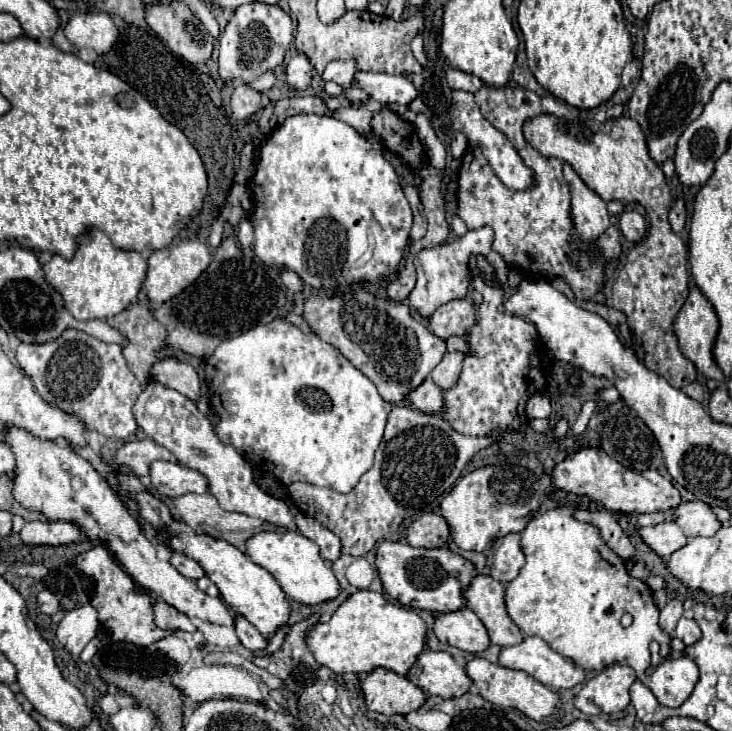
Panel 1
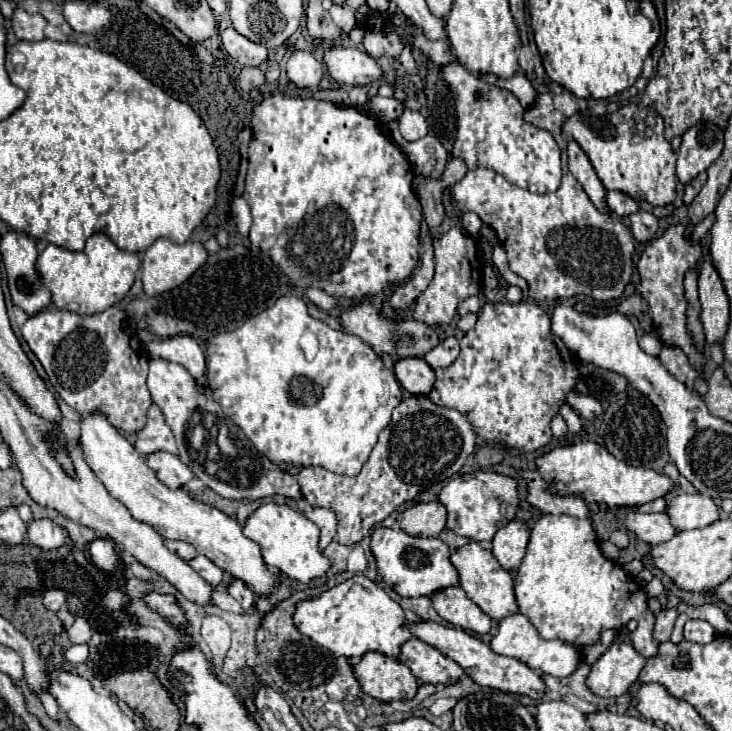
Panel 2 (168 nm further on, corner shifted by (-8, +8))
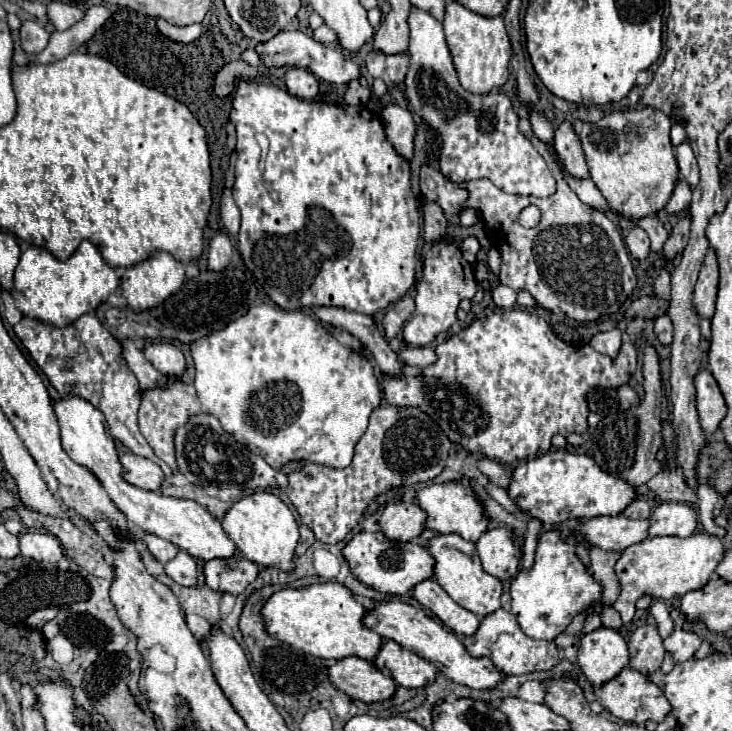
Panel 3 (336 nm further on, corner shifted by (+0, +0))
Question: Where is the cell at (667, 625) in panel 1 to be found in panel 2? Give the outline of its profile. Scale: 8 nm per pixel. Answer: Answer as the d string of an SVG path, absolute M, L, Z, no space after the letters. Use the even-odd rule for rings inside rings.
M674 608L670 610L662 610L658 616L656 616L656 624L654 624L654 638L658 642L668 642L670 640L670 634L672 634L672 626L674 626L674 620L676 620L678 612Z

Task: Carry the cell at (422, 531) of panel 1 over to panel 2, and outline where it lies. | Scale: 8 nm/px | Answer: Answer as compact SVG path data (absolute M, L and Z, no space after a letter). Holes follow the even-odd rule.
M418 502L402 512L400 528L410 536L438 536L446 526L446 510L440 502Z

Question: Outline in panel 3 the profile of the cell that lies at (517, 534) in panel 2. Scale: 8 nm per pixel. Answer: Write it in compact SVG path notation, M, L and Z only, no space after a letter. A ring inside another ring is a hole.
M494 528L480 536L476 542L478 556L482 558L482 568L500 580L510 580L518 574L522 560L522 550L514 542L510 528Z

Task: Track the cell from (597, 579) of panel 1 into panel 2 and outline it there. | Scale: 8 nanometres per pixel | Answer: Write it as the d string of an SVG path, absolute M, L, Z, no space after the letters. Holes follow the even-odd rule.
M544 514L532 528L524 562L520 564L516 578L514 578L514 590L516 590L516 602L518 602L520 612L532 622L532 626L536 626L538 634L544 640L560 638L576 648L582 648L586 644L594 644L600 638L600 632L604 632L606 628L614 628L618 632L628 632L626 630L628 620L636 618L638 628L634 632L628 632L632 638L632 644L646 658L650 658L658 652L660 644L652 638L654 614L648 612L646 594L644 594L642 586L636 584L616 562L602 556L598 542L596 542L596 534L594 534L588 518L580 520L580 518L572 518L572 516Z

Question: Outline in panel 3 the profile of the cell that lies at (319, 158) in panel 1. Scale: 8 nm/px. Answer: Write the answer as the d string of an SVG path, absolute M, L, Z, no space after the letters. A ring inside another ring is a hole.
M240 80L236 86L236 98L232 104L230 120L236 126L238 142L236 142L236 184L232 188L234 200L242 212L242 226L238 234L238 250L244 258L248 270L256 276L256 280L264 286L268 296L284 310L292 308L310 308L310 306L340 306L358 314L372 316L392 302L400 300L412 286L414 286L414 268L416 268L416 248L420 236L421 211L416 204L416 196L410 188L410 164L406 158L400 158L392 144L386 140L384 128L380 126L380 118L366 110L364 106L334 106L334 104L320 104L320 102L306 102L298 100L296 96L288 94L270 84L254 84ZM256 134L264 134L268 138L266 154L260 152L260 144L256 142ZM270 190L278 194L278 200L272 200Z

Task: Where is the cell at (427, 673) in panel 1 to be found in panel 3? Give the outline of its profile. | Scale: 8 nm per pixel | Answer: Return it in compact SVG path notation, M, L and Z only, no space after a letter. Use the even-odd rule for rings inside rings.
M386 640L380 654L374 658L380 670L388 670L396 684L404 688L424 688L436 680L438 670L428 662L404 650L394 640Z

